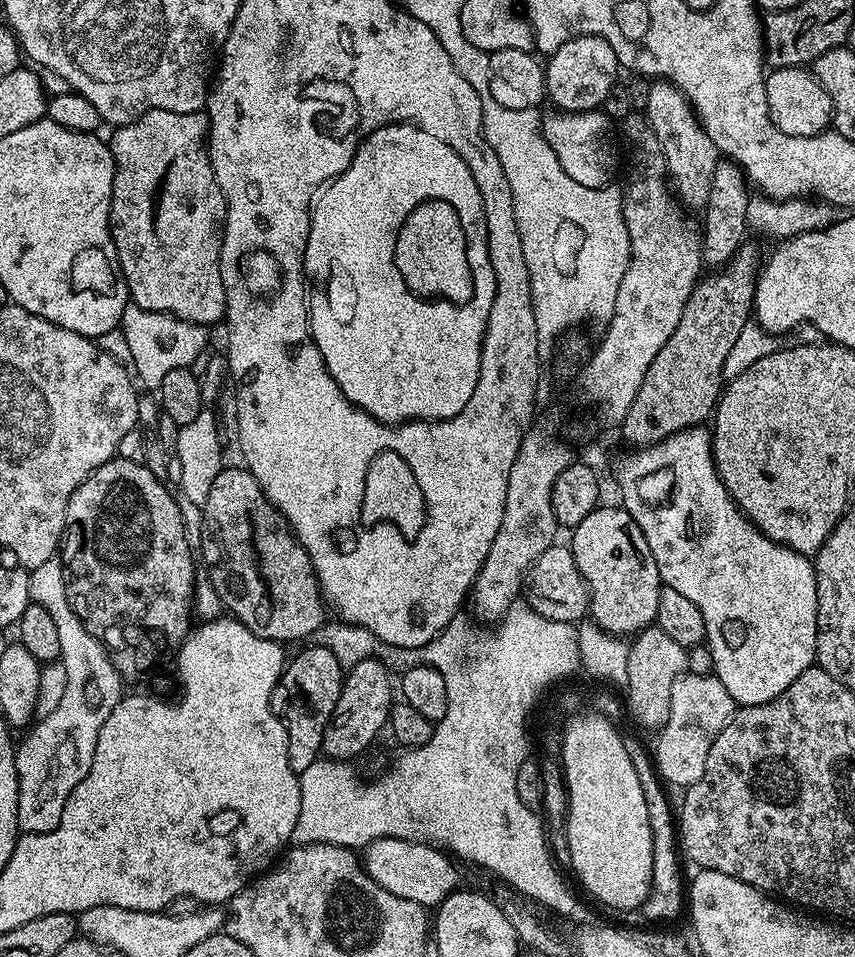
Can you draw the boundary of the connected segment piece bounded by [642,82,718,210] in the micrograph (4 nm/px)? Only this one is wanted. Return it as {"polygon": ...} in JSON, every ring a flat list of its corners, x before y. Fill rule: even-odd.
{"polygon":[[652,82,648,97,644,100,643,115,656,144,662,163,670,177,670,187,685,209,703,209,710,198,710,182,714,182,714,170,718,163,716,147,701,128,700,119,692,111,688,99,671,82],[688,207,688,208,687,208]]}

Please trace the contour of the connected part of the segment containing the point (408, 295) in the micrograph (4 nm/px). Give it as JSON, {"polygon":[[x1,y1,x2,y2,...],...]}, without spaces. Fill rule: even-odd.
{"polygon":[[484,208,480,216,476,216,476,224,468,224,468,220,464,220,463,232,468,232,468,240,472,240,470,270,473,294,469,300,452,303,447,298,441,298,424,304,422,299,412,293,415,291,397,277,388,282,384,280,380,273,383,271,380,270,373,270,370,275,362,276,364,264,360,264,360,278,362,282,372,282,362,284,366,288,316,288,316,292,312,292,312,328,316,328,313,342,318,346,324,364,328,367,331,383,338,389,339,395,378,422,395,426,413,420,449,420,465,408,474,394,474,386,478,386,484,333,488,331,490,306,494,306,496,289,490,250,484,252,484,245,488,243],[377,293,384,294,382,302,376,302,372,297]]}

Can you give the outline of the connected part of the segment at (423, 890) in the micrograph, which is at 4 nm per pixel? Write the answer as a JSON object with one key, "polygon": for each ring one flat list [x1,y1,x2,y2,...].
{"polygon":[[391,836,376,840,363,851,363,866,382,890,390,890,390,894,398,894,398,898,423,904,429,910,435,909,450,893,461,887,460,872,452,865,453,857,427,842,399,840]]}

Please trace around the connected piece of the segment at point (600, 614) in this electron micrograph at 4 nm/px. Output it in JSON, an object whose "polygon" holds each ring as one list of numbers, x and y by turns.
{"polygon":[[598,506,578,526,571,529,570,547,574,554,574,562,582,574,588,587,588,611,590,620,615,638,632,638,655,625,658,614,658,598,662,581,658,574,658,562,654,562,654,554,650,554,650,542,646,542,646,534,634,522,634,518,622,506,604,508]]}

